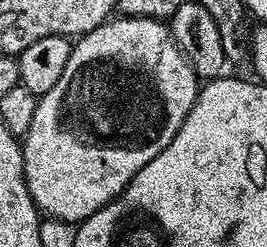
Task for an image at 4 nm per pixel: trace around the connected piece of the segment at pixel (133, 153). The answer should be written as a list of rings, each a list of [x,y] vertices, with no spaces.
[[[113,17],[80,36],[73,43],[67,69],[59,81],[38,98],[31,129],[21,143],[25,184],[38,212],[76,225],[114,202],[135,173],[171,145],[187,113],[191,113],[191,105],[195,105],[198,90],[196,71],[160,19]]]

